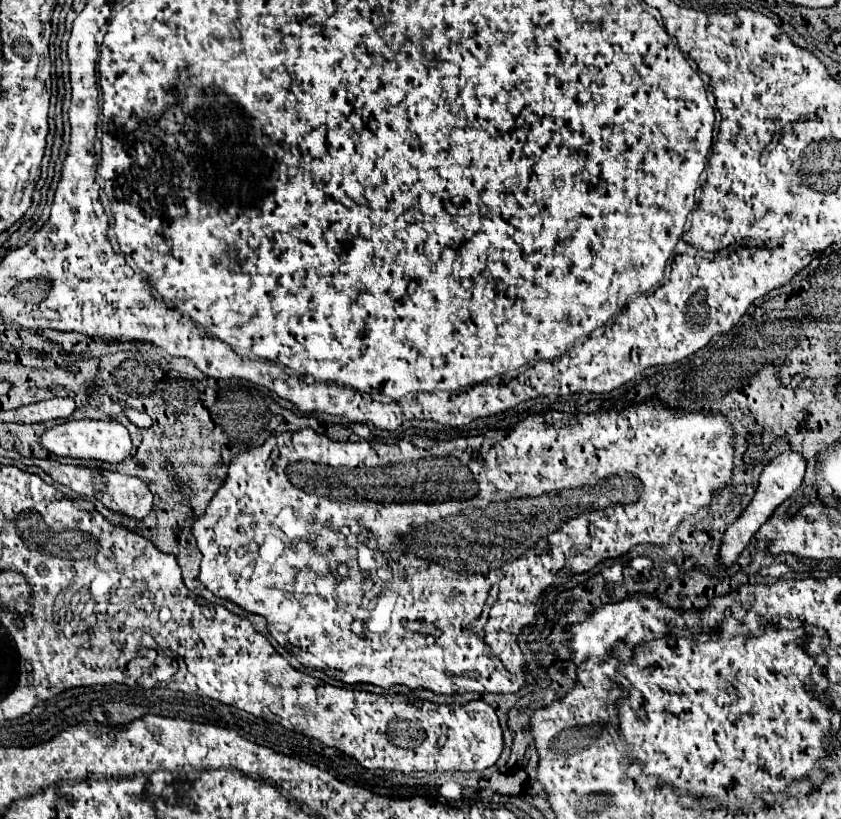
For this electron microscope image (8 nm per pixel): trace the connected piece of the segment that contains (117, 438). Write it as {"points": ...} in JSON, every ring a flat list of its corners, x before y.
{"points":[[66,421,62,425,56,425,54,429,46,431,40,437,40,443,54,455,60,457,78,457,78,459,100,459,108,463,120,463,122,459,128,457,132,443,128,429,120,425,118,421]]}

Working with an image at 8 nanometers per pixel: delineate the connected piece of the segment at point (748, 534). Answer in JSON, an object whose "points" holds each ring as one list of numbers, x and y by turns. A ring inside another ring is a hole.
{"points":[[782,453,778,455,772,463,768,463,760,475,760,485,756,489,756,495,754,499,750,501,750,505,744,509,744,513,728,527,724,539,722,539,722,547,720,547,720,557,722,557,722,565,732,565,738,555,746,549,746,545,750,543,750,539,756,535,756,531,760,529,760,525,772,515,772,511,784,503,800,485,802,485,802,479,804,479,804,471,806,471,806,461,800,453]]}

